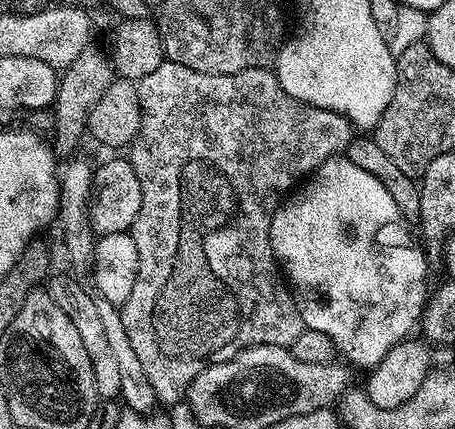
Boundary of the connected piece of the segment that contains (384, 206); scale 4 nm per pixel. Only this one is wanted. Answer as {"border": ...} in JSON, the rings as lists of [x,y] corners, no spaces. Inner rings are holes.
{"border":[[[344,155],[323,162],[273,213],[271,247],[288,284],[295,290],[306,329],[323,331],[350,366],[362,365],[365,371],[372,370],[422,320],[427,304],[425,276],[429,269],[425,266],[424,251],[413,246],[409,229],[410,222],[399,215],[399,207],[387,195],[387,187],[375,175],[367,175],[363,167],[355,167]]]}

